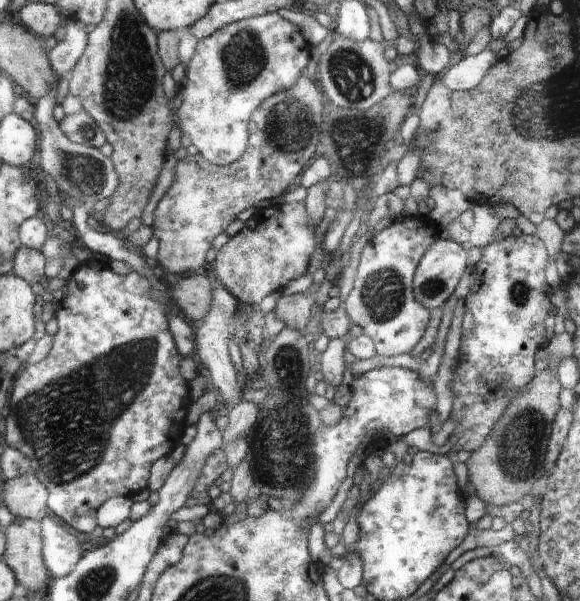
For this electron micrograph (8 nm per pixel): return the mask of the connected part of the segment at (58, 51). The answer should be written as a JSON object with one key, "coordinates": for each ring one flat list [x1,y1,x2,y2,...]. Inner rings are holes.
{"coordinates":[[70,21,67,37,50,50,52,64,57,74,64,78,76,68,90,44,88,25,82,21]]}

